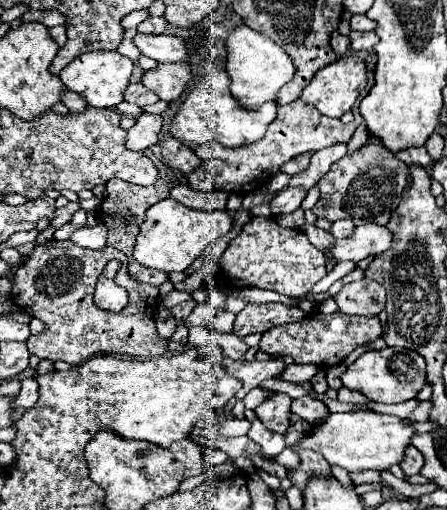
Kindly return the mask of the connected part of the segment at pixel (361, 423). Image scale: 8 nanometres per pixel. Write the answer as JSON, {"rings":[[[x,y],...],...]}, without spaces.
{"rings":[[[350,411],[350,413],[332,413],[326,423],[312,427],[310,435],[302,439],[302,447],[318,451],[330,465],[344,467],[346,471],[386,471],[392,465],[402,463],[404,451],[410,445],[416,429],[412,423],[402,421],[394,415],[374,413],[374,411]]]}

